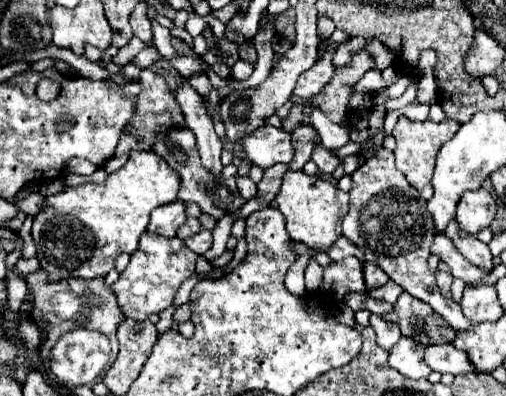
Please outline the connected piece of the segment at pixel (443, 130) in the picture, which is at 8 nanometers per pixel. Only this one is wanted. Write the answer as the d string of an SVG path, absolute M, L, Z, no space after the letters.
M400 116L396 122L396 128L392 132L392 136L396 138L396 166L400 168L400 172L406 176L406 180L418 190L418 194L422 198L432 198L432 172L434 172L434 162L436 162L436 154L440 150L440 146L452 138L452 134L456 134L458 126L452 126L456 122L446 120L442 124L436 124L432 120L424 120L424 122L414 122L408 120L406 116Z

